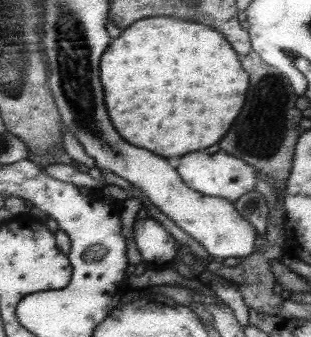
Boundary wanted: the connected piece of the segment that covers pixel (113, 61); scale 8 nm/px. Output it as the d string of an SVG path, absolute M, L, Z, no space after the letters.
M149 17L145 21L137 21L137 25L113 41L113 49L109 49L103 59L103 81L113 123L121 129L121 135L127 141L153 149L163 157L187 155L217 145L241 115L251 87L251 77L243 69L239 53L223 33L209 25L177 17Z

